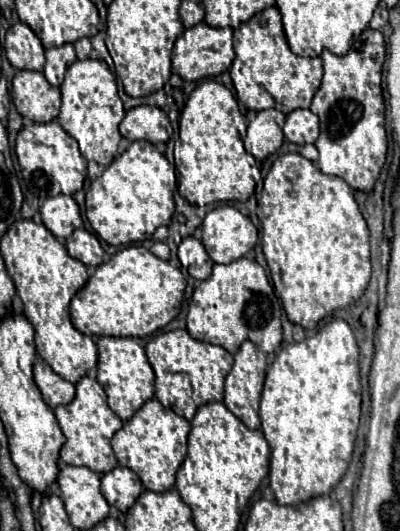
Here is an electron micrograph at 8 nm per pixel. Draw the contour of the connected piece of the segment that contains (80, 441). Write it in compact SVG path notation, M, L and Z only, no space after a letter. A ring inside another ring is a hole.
M84 377L80 383L76 383L76 397L72 403L56 407L56 419L62 427L62 433L66 437L64 447L60 449L60 459L68 465L76 467L88 467L98 475L110 473L118 461L110 447L110 441L114 433L122 427L122 421L112 413L112 409L106 403L106 393L98 385L96 379Z

